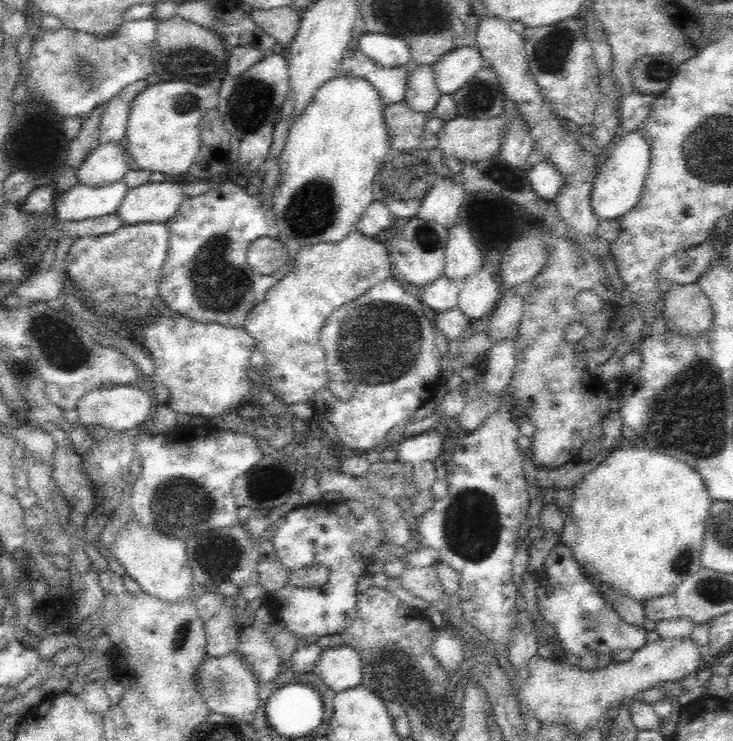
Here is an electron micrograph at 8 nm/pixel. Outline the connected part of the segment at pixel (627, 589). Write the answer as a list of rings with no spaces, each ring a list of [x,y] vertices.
[[[627,442],[613,446],[609,455],[590,474],[577,482],[576,486],[573,486],[572,502],[565,510],[567,519],[560,536],[558,536],[559,542],[566,544],[572,550],[574,559],[580,563],[587,576],[601,582],[603,586],[609,586],[612,590],[641,603],[652,600],[652,598],[662,598],[662,596],[672,594],[680,586],[680,583],[684,582],[684,578],[696,573],[702,566],[701,554],[705,524],[710,516],[709,508],[713,501],[709,497],[704,481],[696,470],[692,470],[692,467],[688,466],[686,462],[674,460],[672,455],[660,454],[660,452],[662,451],[656,452],[656,450],[646,450],[644,447],[634,447]]]

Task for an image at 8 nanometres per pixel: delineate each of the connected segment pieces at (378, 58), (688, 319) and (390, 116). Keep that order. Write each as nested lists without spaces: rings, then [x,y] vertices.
[[[364,33],[354,45],[380,67],[397,68],[411,60],[406,42],[390,34]]]
[[[696,283],[672,285],[662,298],[665,329],[669,332],[698,338],[713,322],[710,300]]]
[[[402,101],[385,105],[383,115],[390,149],[400,152],[416,149],[428,120],[425,113],[412,110]]]

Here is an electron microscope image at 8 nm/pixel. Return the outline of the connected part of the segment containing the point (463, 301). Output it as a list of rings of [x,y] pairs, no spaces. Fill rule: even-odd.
[[[483,268],[474,277],[464,280],[457,308],[471,322],[486,317],[496,309],[496,304],[502,296],[501,282],[498,275]]]

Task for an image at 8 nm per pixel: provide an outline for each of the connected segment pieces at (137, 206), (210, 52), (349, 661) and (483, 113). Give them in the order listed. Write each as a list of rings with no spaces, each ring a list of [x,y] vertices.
[[[148,182],[128,189],[117,213],[124,225],[165,223],[186,197],[180,184]]]
[[[177,14],[170,20],[157,21],[156,28],[154,40],[151,42],[151,63],[153,64],[154,74],[160,76],[162,82],[188,81],[197,85],[216,85],[219,88],[222,78],[227,75],[229,57],[229,50],[219,34],[195,22],[184,20]]]
[[[340,644],[326,648],[318,657],[314,670],[312,670],[328,688],[334,692],[348,690],[360,684],[362,666],[356,650]]]
[[[490,68],[480,70],[452,95],[458,114],[464,118],[498,118],[505,114],[503,86]]]

